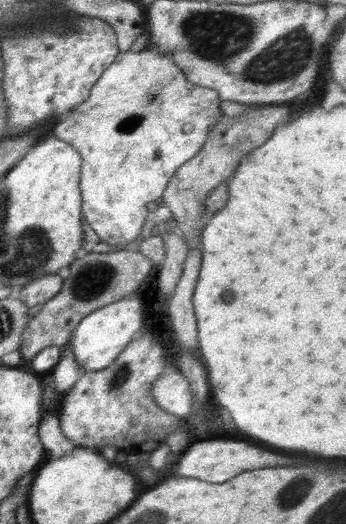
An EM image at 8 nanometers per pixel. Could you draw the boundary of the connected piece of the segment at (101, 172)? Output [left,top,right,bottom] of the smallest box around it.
[54,48,223,247]

